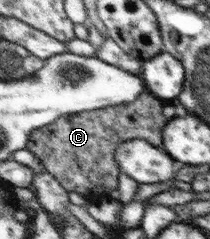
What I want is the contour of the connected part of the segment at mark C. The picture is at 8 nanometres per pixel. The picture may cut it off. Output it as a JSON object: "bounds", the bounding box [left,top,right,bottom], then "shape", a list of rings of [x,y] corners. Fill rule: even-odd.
{"bounds":[26,91,167,201],"shape":[[[143,91],[134,102],[99,108],[93,111],[79,112],[70,116],[61,116],[58,122],[53,122],[42,128],[35,129],[30,133],[26,149],[31,151],[37,159],[44,165],[47,173],[51,174],[66,189],[67,193],[76,191],[85,198],[94,201],[105,198],[107,193],[118,187],[118,167],[114,162],[114,149],[123,139],[115,131],[117,127],[123,127],[125,131],[129,129],[129,139],[143,138],[156,148],[162,145],[162,129],[167,123],[167,117],[163,115],[163,103],[149,91]]]}

